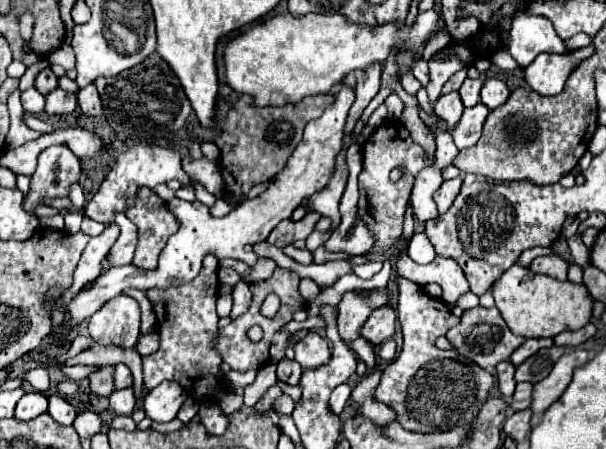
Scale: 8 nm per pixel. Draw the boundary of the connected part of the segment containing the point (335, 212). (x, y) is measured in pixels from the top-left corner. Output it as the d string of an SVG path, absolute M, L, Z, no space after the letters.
M345 152L339 154L339 158L335 158L335 174L331 174L331 182L327 182L325 188L317 190L311 198L307 198L305 208L307 210L315 210L325 218L331 218L331 222L335 222L335 226L339 226L339 200L341 194L345 190L347 184L347 162L345 162Z

